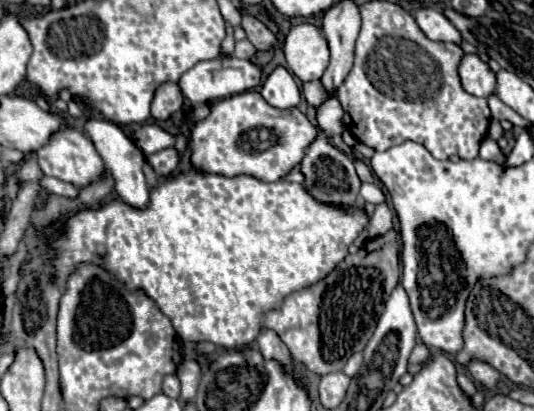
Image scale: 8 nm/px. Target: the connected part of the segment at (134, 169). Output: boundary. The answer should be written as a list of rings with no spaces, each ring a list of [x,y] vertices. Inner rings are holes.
[[[89,116],[85,120],[85,132],[87,132],[89,140],[93,142],[95,150],[99,152],[99,156],[103,158],[109,174],[113,174],[113,182],[115,182],[113,188],[115,188],[117,198],[121,202],[125,202],[127,206],[133,206],[137,210],[145,210],[149,206],[149,186],[143,176],[143,164],[145,164],[143,150],[137,148],[135,142],[131,138],[127,138],[115,122],[109,122],[101,116]]]

